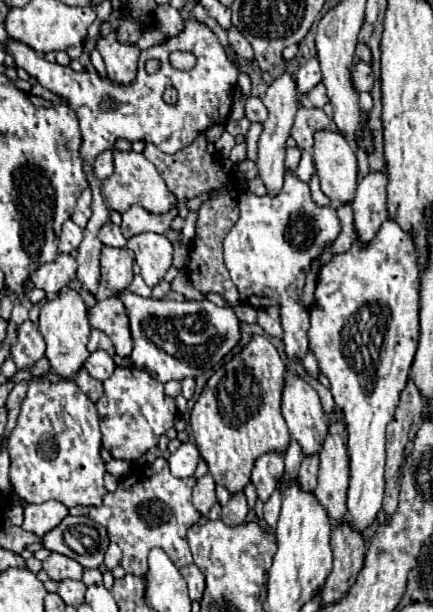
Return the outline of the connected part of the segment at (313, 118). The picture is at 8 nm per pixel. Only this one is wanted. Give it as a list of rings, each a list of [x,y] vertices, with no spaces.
[[[298,108],[296,114],[296,144],[310,152],[314,144],[314,130],[330,128],[328,116],[320,108]]]

